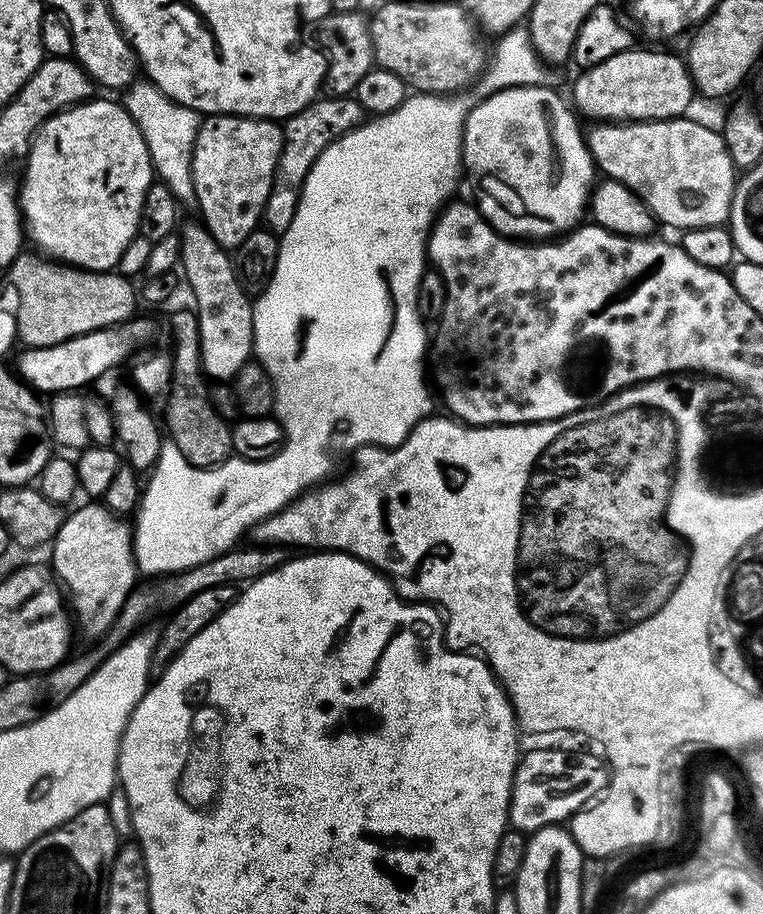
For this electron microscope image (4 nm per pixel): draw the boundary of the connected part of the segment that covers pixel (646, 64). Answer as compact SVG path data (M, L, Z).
M625 50L593 64L576 80L572 92L576 95L575 107L600 122L643 122L680 118L692 104L694 83L689 67L683 59L668 52L631 52Z

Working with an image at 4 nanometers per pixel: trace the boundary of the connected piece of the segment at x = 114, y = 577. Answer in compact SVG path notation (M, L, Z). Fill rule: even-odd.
M88 502L80 513L63 517L63 526L54 533L55 543L60 543L52 562L54 572L72 594L70 604L80 615L80 620L92 632L103 634L112 627L116 615L122 610L126 598L137 587L138 565L134 551L134 532L119 515L100 502Z

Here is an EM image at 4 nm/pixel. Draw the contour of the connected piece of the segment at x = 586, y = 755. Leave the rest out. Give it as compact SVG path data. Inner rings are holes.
M532 748L525 756L523 753L519 757L512 779L512 800L508 804L511 827L516 827L523 834L531 834L540 828L563 825L589 807L608 787L609 779L610 769L607 763L601 757L599 760L592 752L567 752L564 748Z

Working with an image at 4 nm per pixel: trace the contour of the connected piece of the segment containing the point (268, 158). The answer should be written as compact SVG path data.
M216 114L201 123L192 158L192 177L196 180L195 201L204 214L203 223L220 244L238 246L251 232L257 231L261 223L262 209L268 201L282 151L281 145L276 145L276 139L281 139L282 132L276 128L279 127L275 123L264 118L231 114Z

